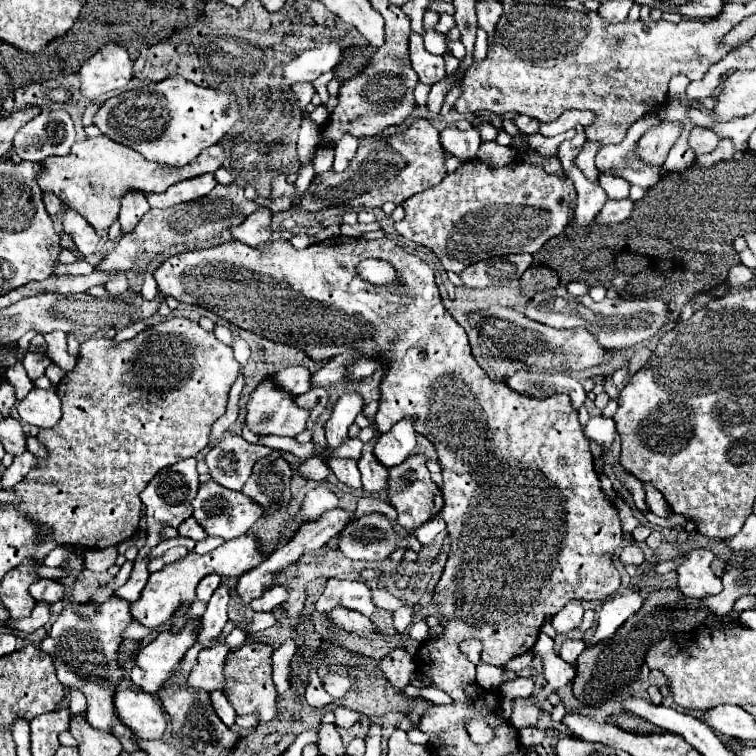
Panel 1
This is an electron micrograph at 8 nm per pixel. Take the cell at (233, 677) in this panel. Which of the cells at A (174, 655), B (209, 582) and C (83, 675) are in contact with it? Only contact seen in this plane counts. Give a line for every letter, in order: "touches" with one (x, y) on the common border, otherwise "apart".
A: apart
B: apart
C: apart

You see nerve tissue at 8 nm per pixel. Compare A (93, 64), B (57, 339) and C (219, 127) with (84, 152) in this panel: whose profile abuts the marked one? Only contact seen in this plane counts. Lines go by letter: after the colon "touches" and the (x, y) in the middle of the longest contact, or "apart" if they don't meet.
A: apart
B: apart
C: touches (153, 160)

